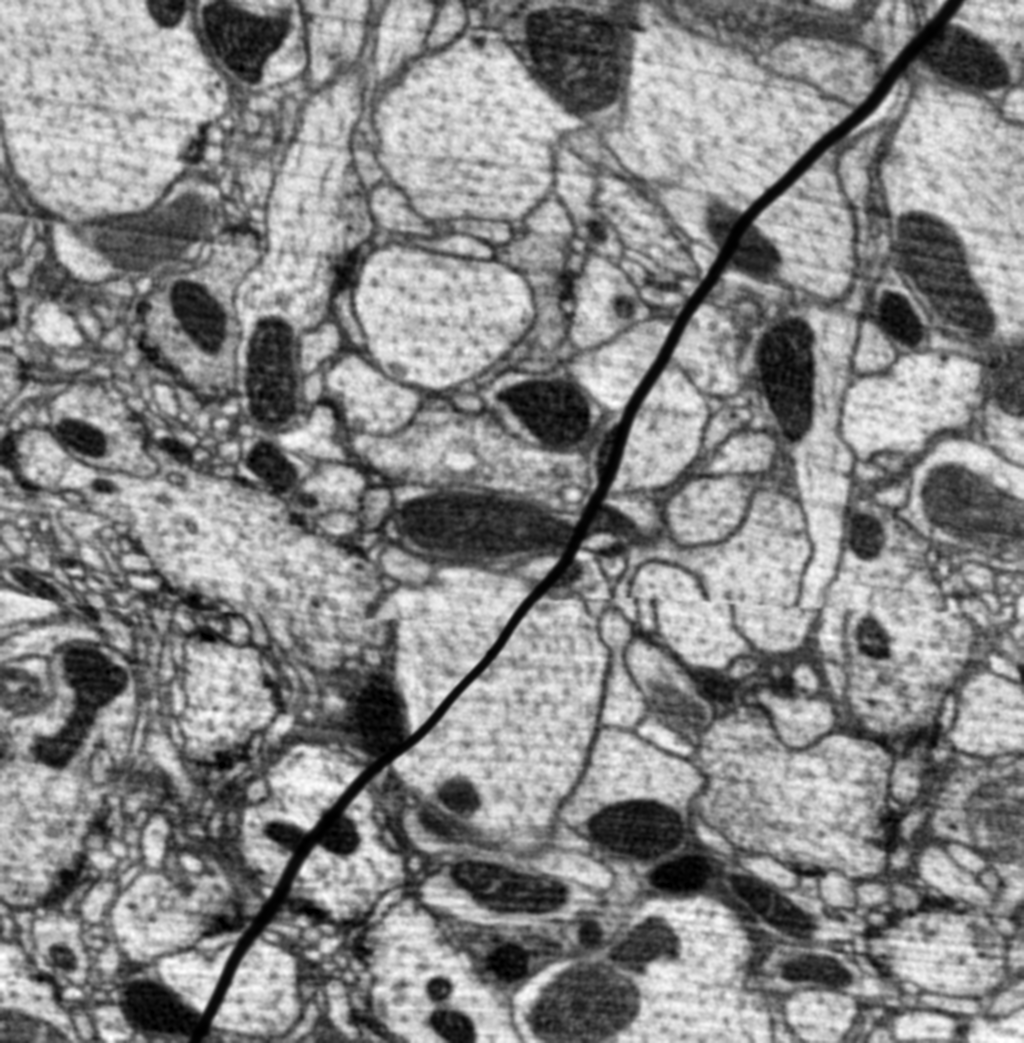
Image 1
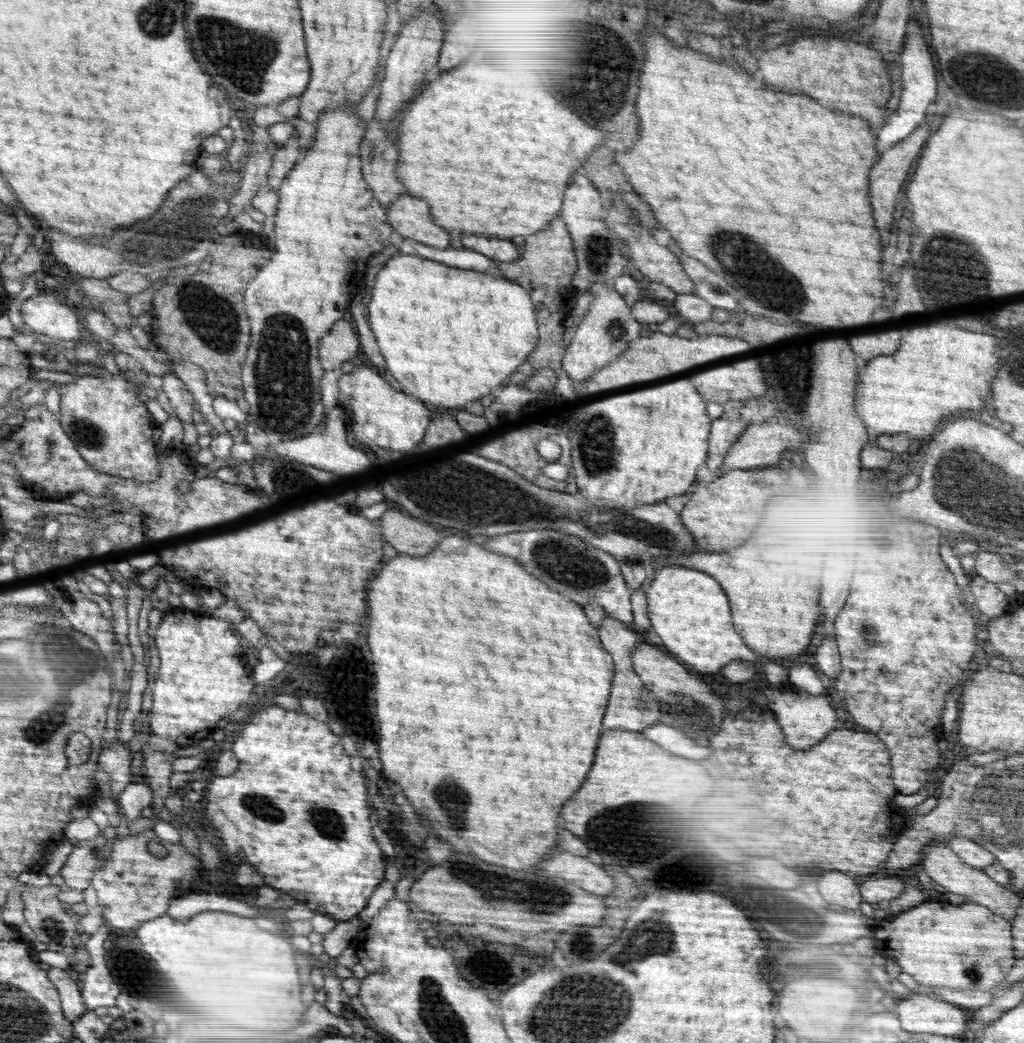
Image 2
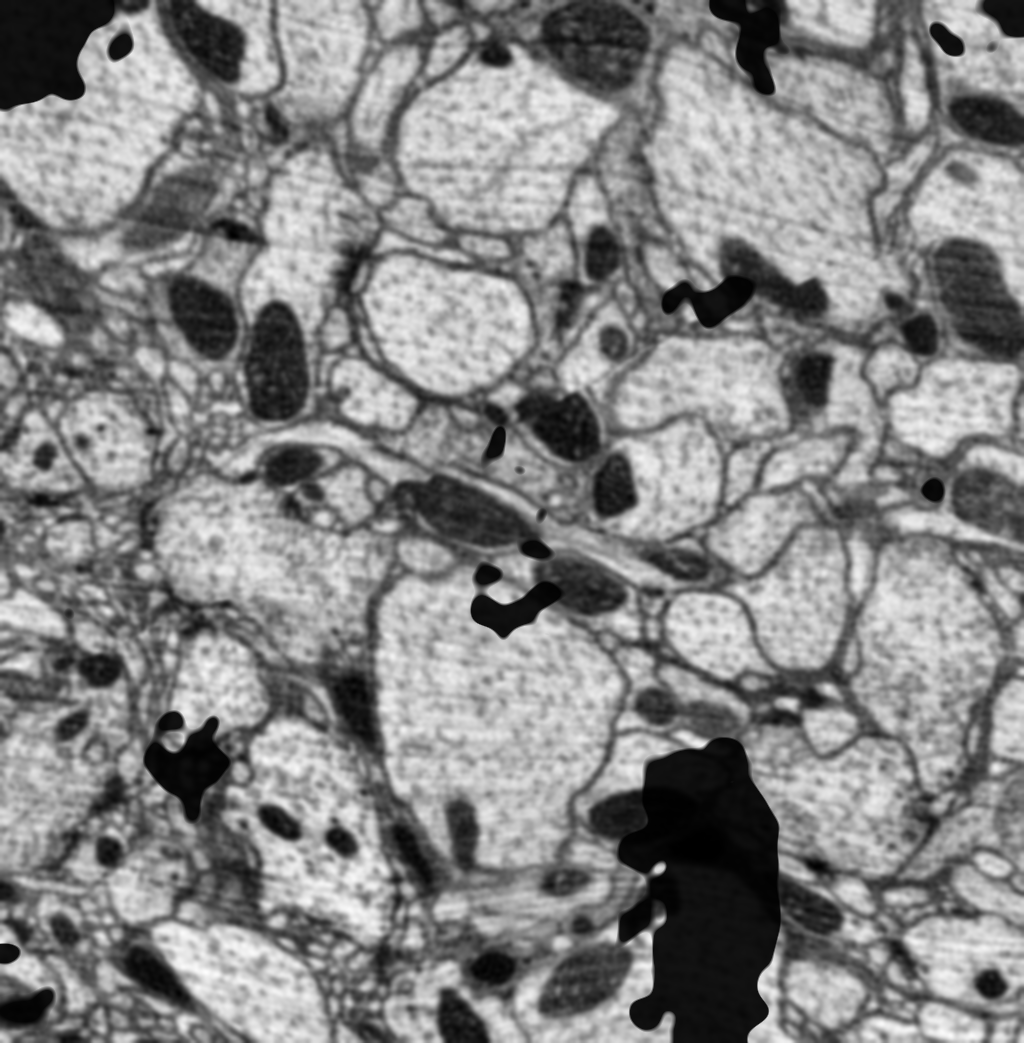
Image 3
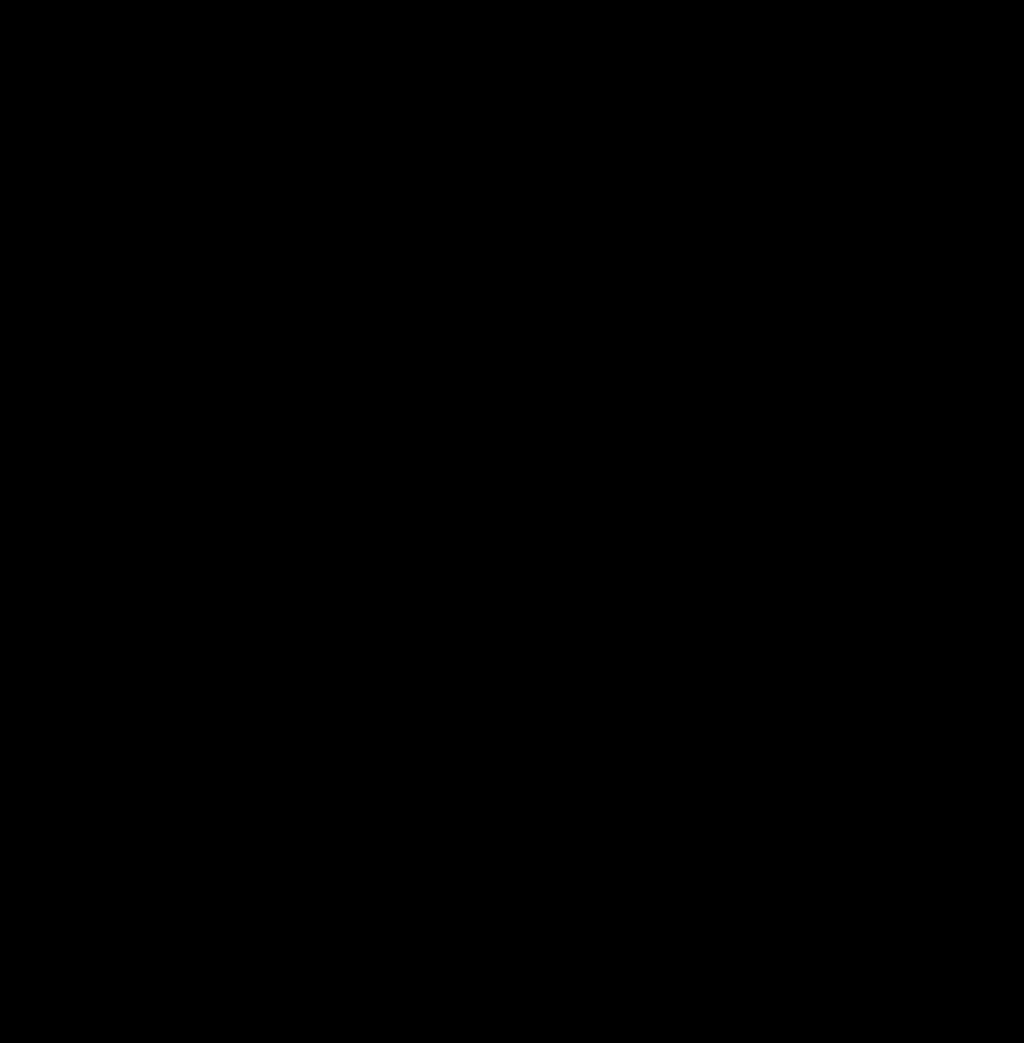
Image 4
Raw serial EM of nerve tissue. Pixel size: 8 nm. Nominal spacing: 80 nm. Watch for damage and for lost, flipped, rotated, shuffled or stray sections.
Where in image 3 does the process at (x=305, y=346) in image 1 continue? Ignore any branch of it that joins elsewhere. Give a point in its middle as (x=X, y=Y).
(x=339, y=332)

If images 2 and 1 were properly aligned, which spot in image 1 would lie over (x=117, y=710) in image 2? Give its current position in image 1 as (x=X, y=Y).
(x=145, y=732)

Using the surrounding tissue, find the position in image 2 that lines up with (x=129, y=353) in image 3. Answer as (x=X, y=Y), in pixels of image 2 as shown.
(x=138, y=346)

